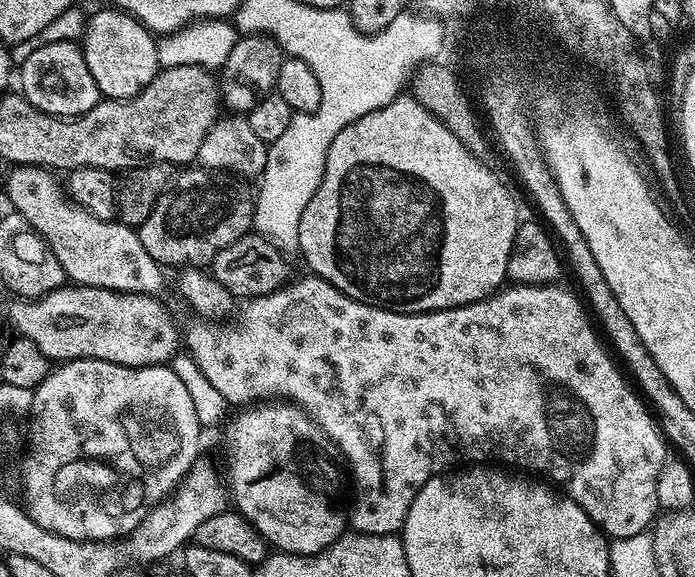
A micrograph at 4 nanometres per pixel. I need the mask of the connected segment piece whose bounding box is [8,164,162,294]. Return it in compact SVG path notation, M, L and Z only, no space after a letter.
M35 164L16 166L11 171L8 176L11 207L51 246L58 262L62 262L65 277L73 285L85 284L115 292L159 293L161 265L146 254L137 229L116 220L99 220L87 212L66 195L65 185L56 181L55 171L37 168Z

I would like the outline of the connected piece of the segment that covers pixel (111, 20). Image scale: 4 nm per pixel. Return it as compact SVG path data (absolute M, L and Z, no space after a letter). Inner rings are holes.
M109 6L101 12L89 15L86 20L86 27L82 37L82 47L86 66L90 66L90 74L94 82L98 82L98 90L101 97L110 100L129 100L131 96L137 96L154 79L162 65L158 58L156 45L157 37L149 32L135 16L129 16L126 12L121 12L115 7Z

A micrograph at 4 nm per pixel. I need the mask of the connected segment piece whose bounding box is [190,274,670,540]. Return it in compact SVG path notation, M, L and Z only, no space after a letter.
M307 275L301 280L293 279L283 288L265 296L251 297L245 303L248 305L244 308L244 321L237 328L220 326L215 329L217 332L194 333L190 355L196 360L207 381L222 394L228 406L252 406L257 402L275 400L291 402L302 408L323 430L324 435L339 448L341 457L345 461L348 459L348 464L356 475L356 509L350 512L350 524L355 531L383 536L399 533L420 487L431 476L441 475L445 470L465 462L495 462L500 466L525 464L536 472L545 472L549 476L547 479L563 489L574 503L582 506L584 513L609 538L621 540L649 531L660 508L658 478L670 456L667 446L664 445L666 440L645 401L637 395L631 383L628 385L624 381L625 373L616 369L617 361L608 357L609 349L600 345L600 340L596 337L595 330L588 325L587 318L576 312L580 308L580 302L582 306L581 297L576 292L577 297L556 284L517 284L501 287L486 299L464 304L460 308L443 308L437 312L391 312L388 308L363 304L342 294L320 276Z

